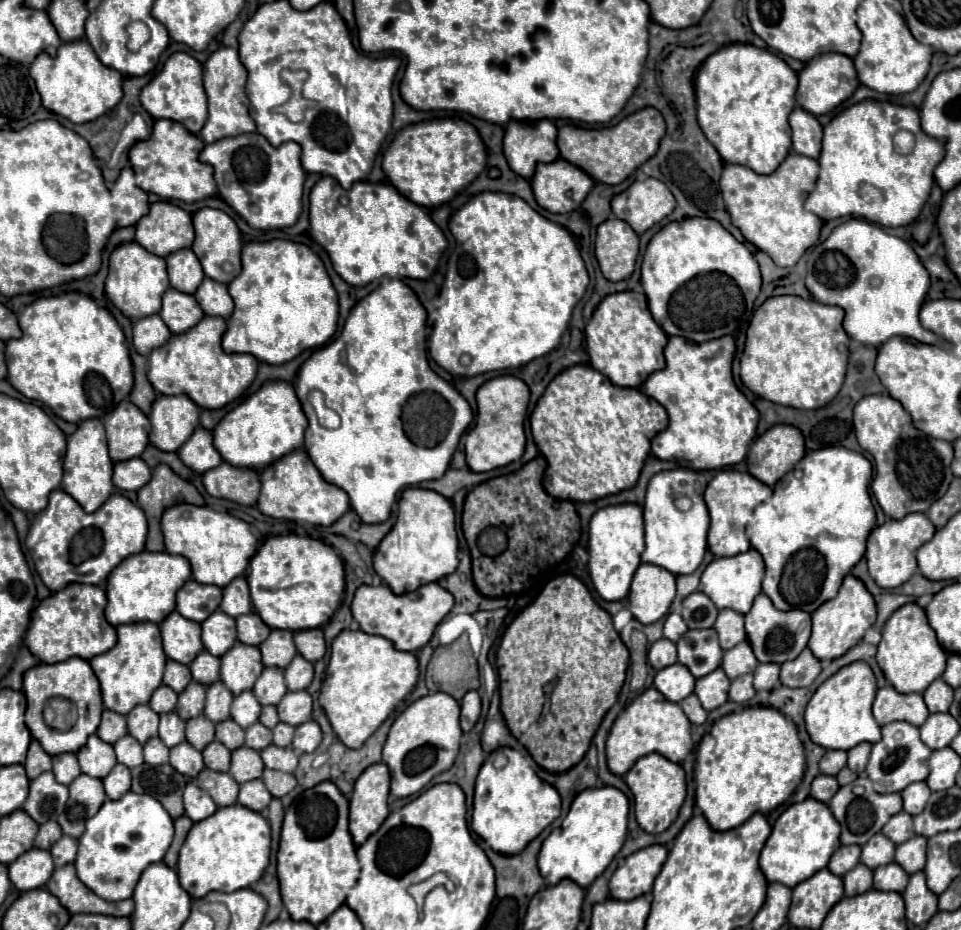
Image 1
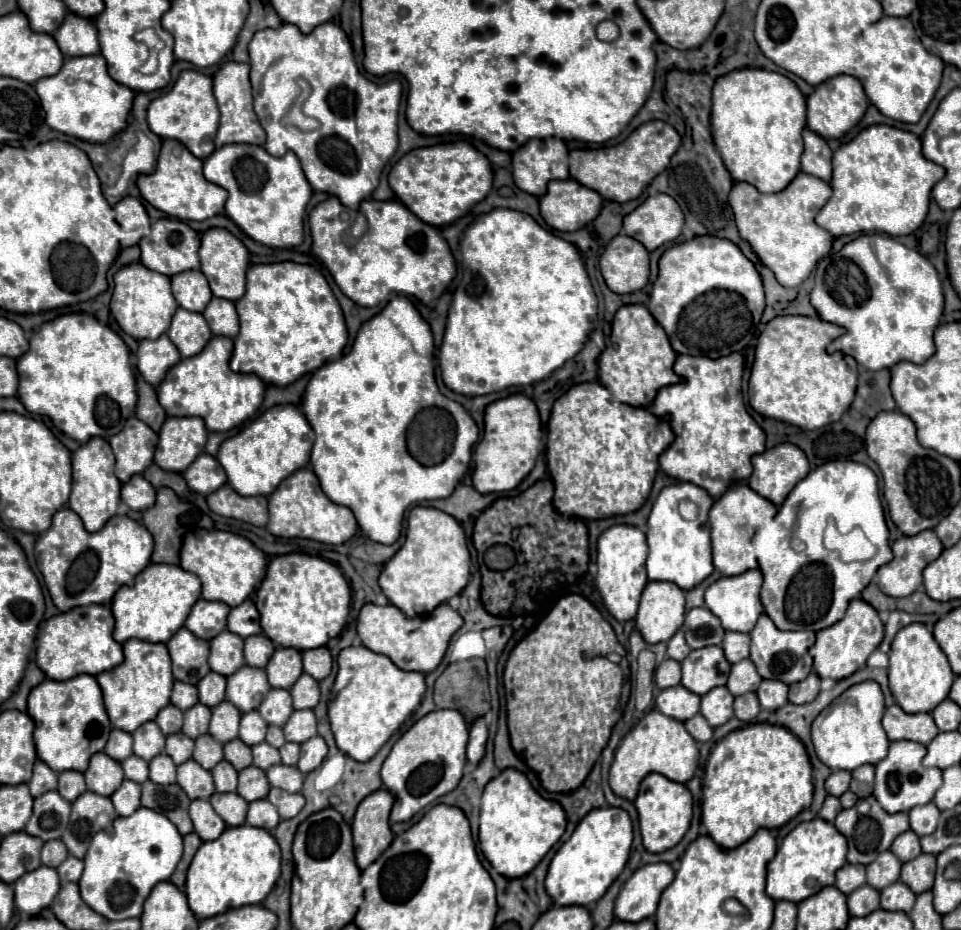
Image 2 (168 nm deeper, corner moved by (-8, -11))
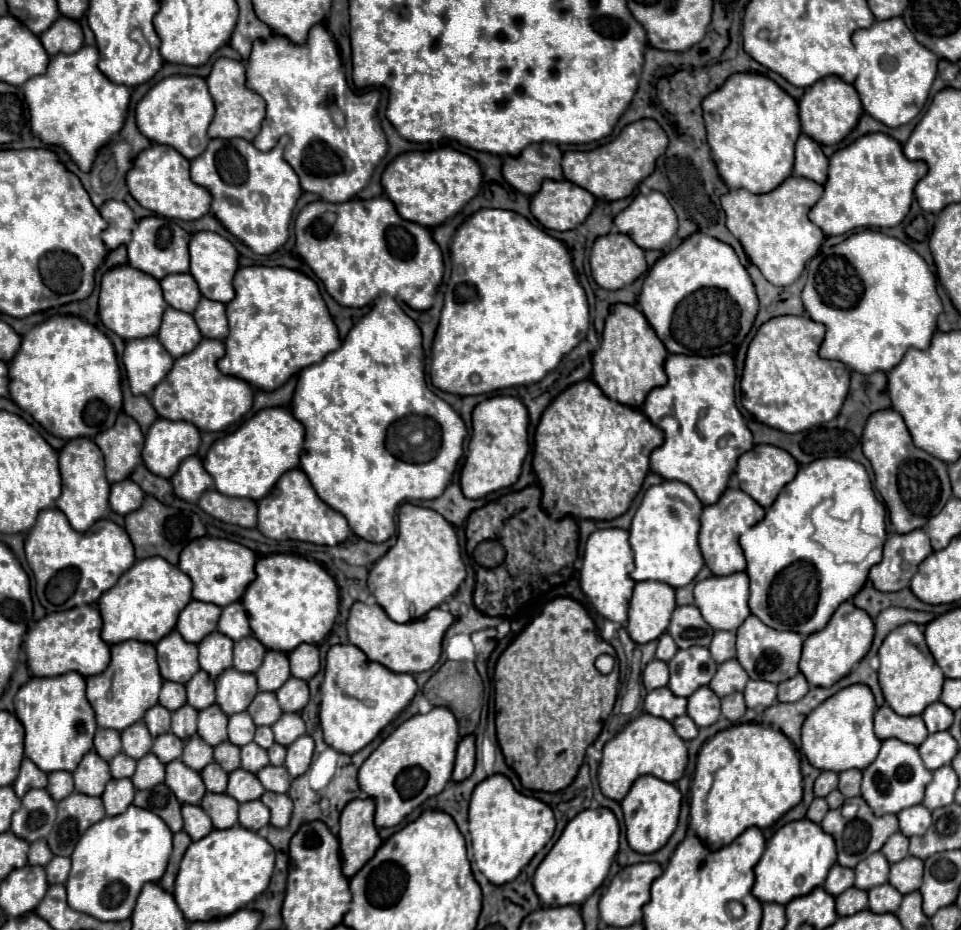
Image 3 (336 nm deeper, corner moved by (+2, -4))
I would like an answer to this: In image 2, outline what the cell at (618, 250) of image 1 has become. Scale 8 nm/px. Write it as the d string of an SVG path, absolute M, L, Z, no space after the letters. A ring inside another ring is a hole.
M620 233L606 245L600 257L600 271L614 293L634 293L648 283L648 263L646 247Z

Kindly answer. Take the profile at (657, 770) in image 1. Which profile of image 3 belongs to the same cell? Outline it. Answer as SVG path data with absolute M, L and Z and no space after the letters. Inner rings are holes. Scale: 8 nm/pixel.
M640 776L622 800L622 812L630 848L640 854L652 854L660 850L676 830L680 812L680 790L656 776Z

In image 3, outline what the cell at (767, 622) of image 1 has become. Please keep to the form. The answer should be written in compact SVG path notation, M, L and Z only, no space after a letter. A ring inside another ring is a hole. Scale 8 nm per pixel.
M748 616L738 628L736 636L736 660L752 680L780 684L782 680L788 680L800 672L798 660L802 654L802 636L798 636L796 632L774 632L772 628L766 628L766 624L762 624L756 616Z

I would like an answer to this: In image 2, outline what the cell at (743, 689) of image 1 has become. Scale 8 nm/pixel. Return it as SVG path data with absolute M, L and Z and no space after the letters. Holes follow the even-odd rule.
M744 693L744 695L734 699L734 715L740 721L752 723L758 713L760 713L760 703L758 703L758 697L754 693Z

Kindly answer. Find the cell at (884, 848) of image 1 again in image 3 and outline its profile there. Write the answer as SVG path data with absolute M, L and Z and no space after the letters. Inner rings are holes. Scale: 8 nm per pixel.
M874 852L874 856L868 856L866 860L862 860L862 864L858 864L854 868L854 872L856 872L854 886L860 890L870 890L878 884L886 884L888 868L890 868L890 864L882 856L882 852Z

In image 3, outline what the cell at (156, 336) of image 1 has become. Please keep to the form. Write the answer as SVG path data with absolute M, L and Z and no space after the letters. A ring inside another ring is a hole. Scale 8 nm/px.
M148 336L142 340L128 340L122 362L132 394L148 396L156 384L166 378L174 358L166 352L166 348L162 348L156 336Z

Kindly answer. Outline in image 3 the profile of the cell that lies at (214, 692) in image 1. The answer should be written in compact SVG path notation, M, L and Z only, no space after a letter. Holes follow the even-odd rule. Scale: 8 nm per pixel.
M216 704L198 712L198 736L206 744L218 746L220 742L224 742L228 738L226 726L228 726L228 716Z

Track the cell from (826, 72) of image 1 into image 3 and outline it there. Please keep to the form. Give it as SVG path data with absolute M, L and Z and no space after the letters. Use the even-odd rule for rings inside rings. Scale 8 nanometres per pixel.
M826 76L818 80L818 84L810 86L800 98L802 132L810 136L814 142L824 146L842 142L850 134L850 130L858 124L860 116L862 116L862 104L858 100L858 92L854 92L852 84L846 84L836 76Z

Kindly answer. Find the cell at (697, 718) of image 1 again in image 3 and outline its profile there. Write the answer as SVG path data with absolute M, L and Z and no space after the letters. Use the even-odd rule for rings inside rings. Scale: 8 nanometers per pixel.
M680 716L678 720L672 722L676 734L682 738L682 740L694 740L698 736L698 726L694 724L694 720L690 716Z

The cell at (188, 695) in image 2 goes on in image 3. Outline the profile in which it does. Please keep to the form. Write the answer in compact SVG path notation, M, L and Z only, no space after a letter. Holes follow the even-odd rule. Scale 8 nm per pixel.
M164 682L162 690L160 690L160 700L158 700L164 708L168 708L170 712L182 708L186 704L186 688L178 682Z

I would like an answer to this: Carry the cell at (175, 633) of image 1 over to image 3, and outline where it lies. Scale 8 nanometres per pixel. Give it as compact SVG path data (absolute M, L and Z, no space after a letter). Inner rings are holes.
M174 630L170 636L164 636L158 644L158 666L164 680L186 684L198 670L198 646L182 640Z

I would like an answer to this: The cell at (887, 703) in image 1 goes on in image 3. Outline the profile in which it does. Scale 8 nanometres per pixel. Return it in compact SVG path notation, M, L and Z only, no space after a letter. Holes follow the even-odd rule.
M888 704L878 708L874 716L874 730L880 740L898 738L912 746L920 746L928 736L926 724L920 716L898 716Z

